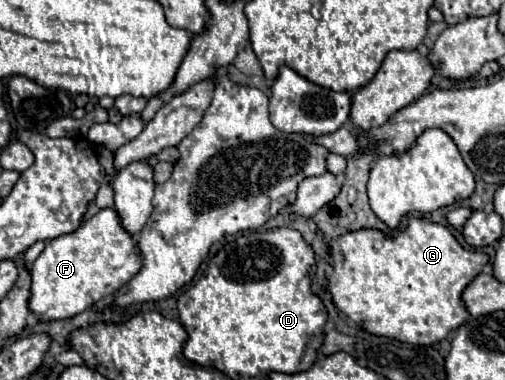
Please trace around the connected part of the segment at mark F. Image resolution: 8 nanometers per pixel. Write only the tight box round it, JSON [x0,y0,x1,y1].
[29,208,141,322]

